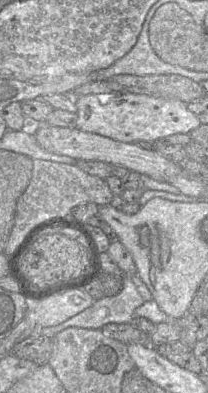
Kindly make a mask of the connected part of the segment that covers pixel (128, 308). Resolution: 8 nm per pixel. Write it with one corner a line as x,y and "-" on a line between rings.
137,273
124,276
119,294
95,300
90,307
59,325
42,327
37,324
30,337
53,338
70,327
102,329
109,323
134,323
136,308
151,300
150,290

